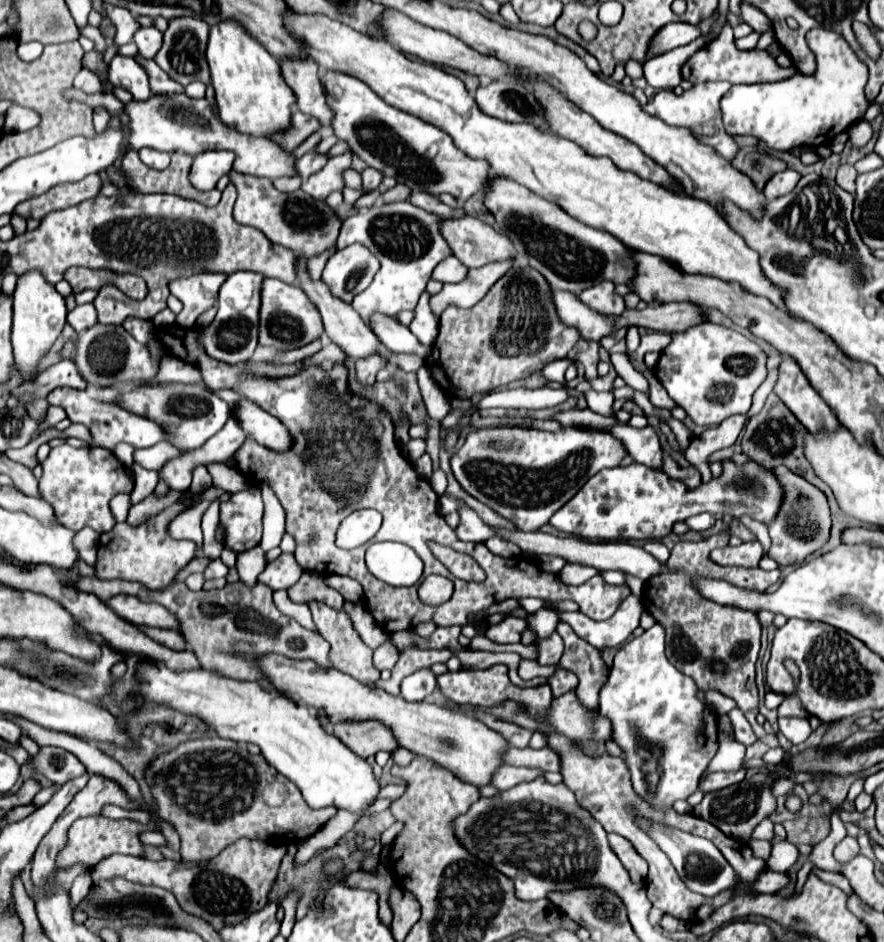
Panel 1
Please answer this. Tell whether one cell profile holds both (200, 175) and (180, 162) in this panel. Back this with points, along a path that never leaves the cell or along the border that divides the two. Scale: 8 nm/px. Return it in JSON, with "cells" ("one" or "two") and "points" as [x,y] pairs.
{"cells":"two","points":[[195,155],[189,174],[191,184],[202,191],[213,190],[216,187]]}

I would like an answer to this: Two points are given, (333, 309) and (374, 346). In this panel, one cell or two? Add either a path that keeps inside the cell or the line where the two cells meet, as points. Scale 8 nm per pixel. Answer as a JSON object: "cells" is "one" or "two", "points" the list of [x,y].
{"cells":"one","points":[[344,338]]}

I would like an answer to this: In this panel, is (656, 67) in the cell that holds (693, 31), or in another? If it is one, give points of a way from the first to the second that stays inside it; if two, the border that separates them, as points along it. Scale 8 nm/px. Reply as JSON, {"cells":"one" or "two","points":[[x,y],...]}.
{"cells":"two","points":[[646,59],[661,56],[661,54],[666,54],[679,46],[685,46],[685,44],[689,44],[689,42],[698,38],[702,33]]}

